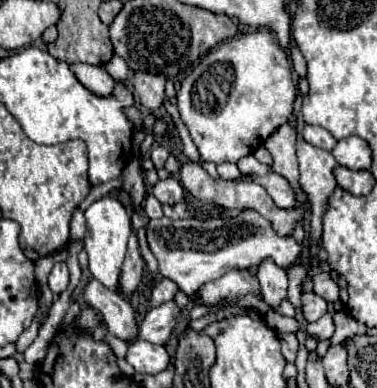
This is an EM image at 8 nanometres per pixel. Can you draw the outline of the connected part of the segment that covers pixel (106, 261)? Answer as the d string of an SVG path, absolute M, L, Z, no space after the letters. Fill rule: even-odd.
M106 196L106 198L92 202L84 214L86 214L86 222L88 222L88 230L86 230L86 238L84 238L84 250L88 252L92 278L102 282L106 288L118 292L120 266L122 266L124 254L126 254L126 240L132 232L130 216L126 214L124 206L112 196Z

